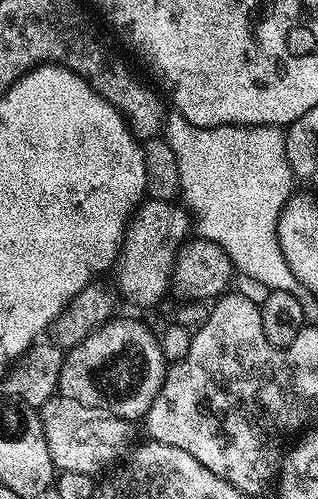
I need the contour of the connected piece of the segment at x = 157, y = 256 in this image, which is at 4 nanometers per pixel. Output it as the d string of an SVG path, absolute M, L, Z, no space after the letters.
M145 200L140 208L132 214L132 220L125 232L124 243L118 258L118 270L120 269L120 287L124 291L124 297L132 305L156 305L172 289L172 272L176 267L178 253L189 240L193 232L194 221L189 210L183 204L170 201Z

